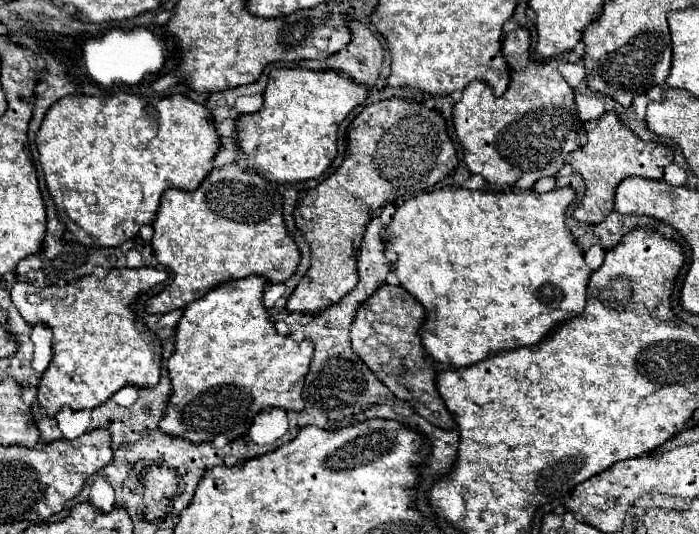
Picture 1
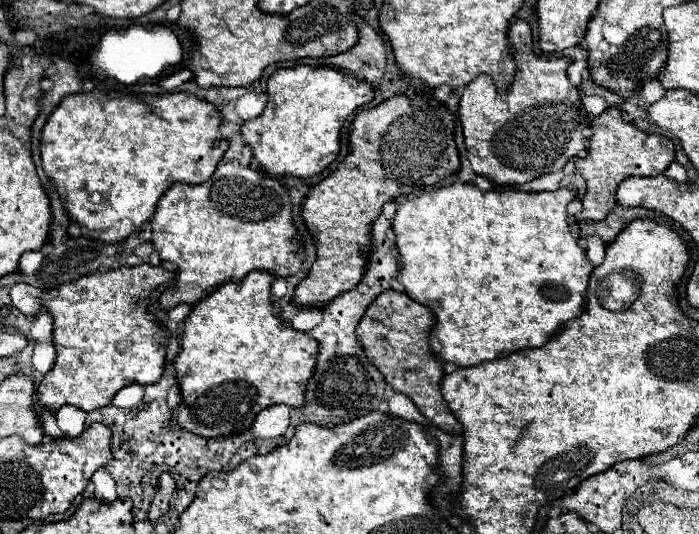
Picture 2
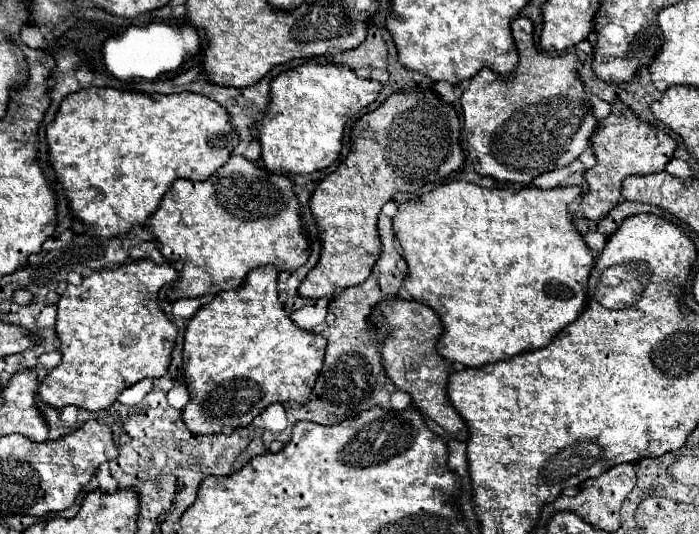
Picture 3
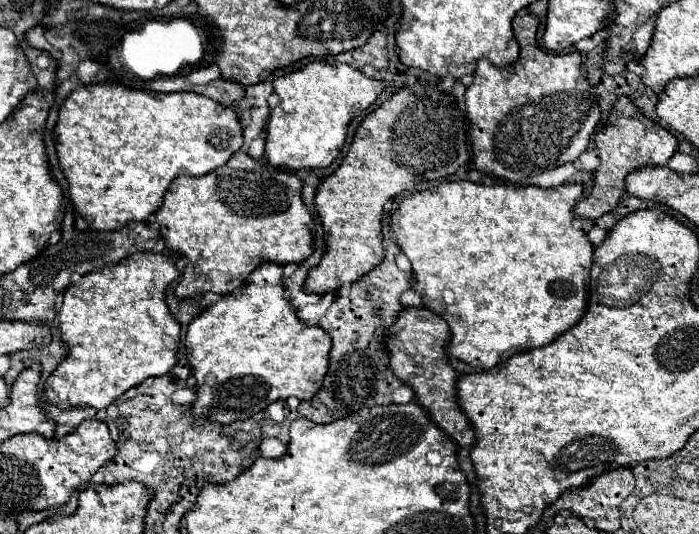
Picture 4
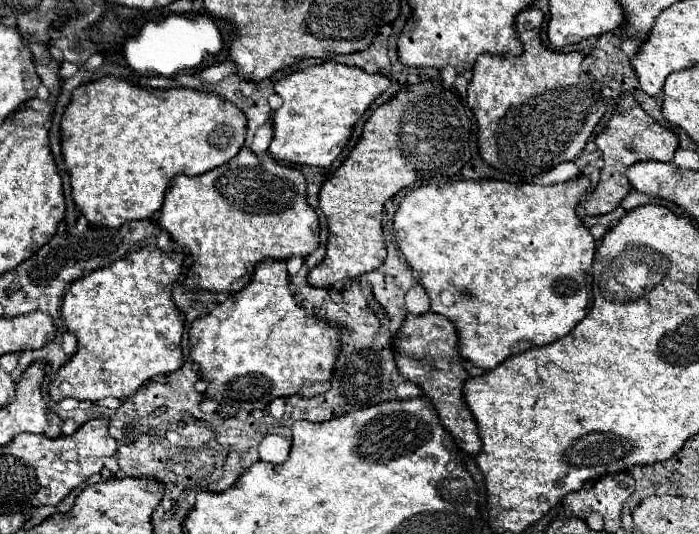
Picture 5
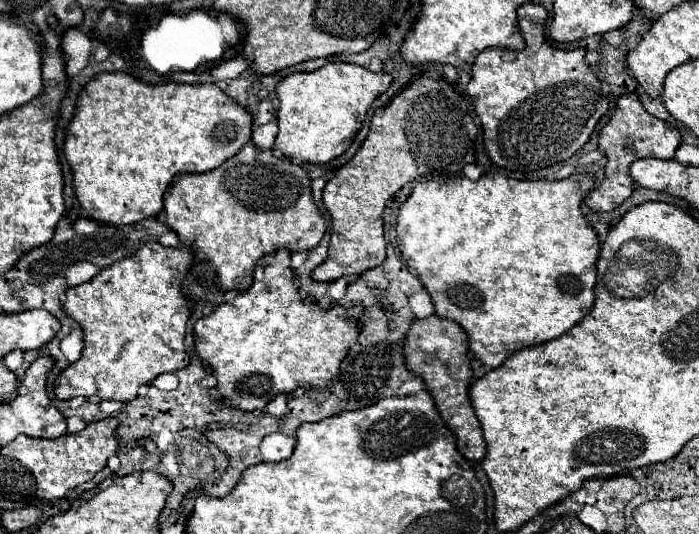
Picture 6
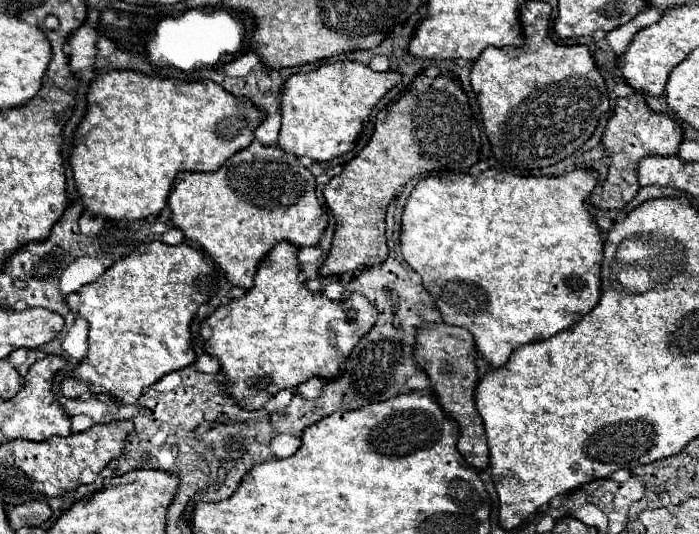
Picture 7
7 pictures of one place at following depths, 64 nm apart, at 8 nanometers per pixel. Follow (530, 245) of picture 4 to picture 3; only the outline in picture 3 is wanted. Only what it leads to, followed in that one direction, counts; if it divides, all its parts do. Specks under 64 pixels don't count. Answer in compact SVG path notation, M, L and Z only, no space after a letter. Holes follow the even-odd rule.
M456 180L398 206L392 228L408 262L404 288L416 302L430 306L442 318L444 332L438 350L446 360L480 368L520 352L544 348L584 312L586 282L594 256L568 218L568 204L578 196L578 186L552 190L524 186L514 192Z

